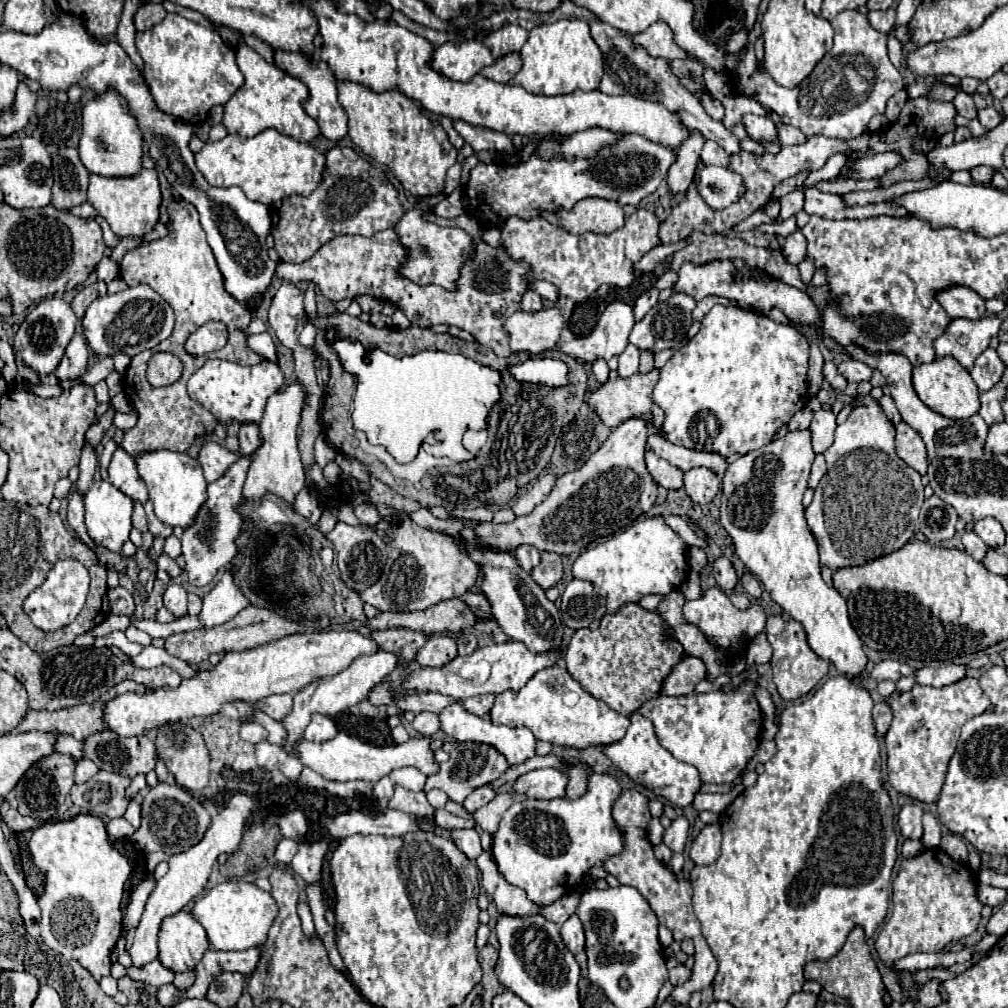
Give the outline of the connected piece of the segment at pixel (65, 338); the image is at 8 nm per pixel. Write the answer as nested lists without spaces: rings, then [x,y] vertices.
[[[57,297],[45,299],[21,323],[21,327],[15,335],[15,351],[31,369],[35,369],[41,377],[45,377],[57,369],[57,365],[65,353],[65,347],[69,345],[69,341],[75,333],[75,325],[77,325],[77,317],[69,303],[65,303],[63,299],[57,299]]]

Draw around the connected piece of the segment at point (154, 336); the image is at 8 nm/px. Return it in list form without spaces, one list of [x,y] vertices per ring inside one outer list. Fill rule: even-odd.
[[[137,285],[115,295],[95,299],[83,317],[83,333],[91,349],[99,355],[113,357],[117,353],[125,353],[133,357],[165,341],[173,333],[173,321],[175,315],[167,301],[163,301],[149,285]]]

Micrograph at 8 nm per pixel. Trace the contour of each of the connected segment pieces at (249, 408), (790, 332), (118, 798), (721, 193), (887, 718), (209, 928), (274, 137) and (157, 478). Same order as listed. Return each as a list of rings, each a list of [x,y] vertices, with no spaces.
[[[209,359],[201,369],[193,373],[187,381],[187,391],[193,401],[203,405],[221,425],[251,421],[259,423],[263,419],[263,409],[267,405],[267,397],[275,395],[285,383],[285,375],[277,363],[261,361],[259,365],[245,367],[239,363],[229,363],[223,359]]]
[[[715,305],[701,321],[699,333],[665,363],[653,389],[653,403],[665,411],[665,439],[687,449],[711,451],[725,457],[761,449],[779,427],[787,425],[807,405],[807,359],[809,343],[791,325],[775,323],[767,315],[741,307]]]
[[[99,771],[83,785],[73,785],[71,799],[83,811],[103,817],[115,819],[123,817],[129,805],[127,787],[131,785],[131,777],[123,777],[121,773]]]
[[[703,165],[697,169],[693,183],[711,209],[725,209],[743,197],[743,179],[739,173],[731,173],[727,167]]]
[[[881,701],[873,707],[873,721],[875,721],[877,735],[885,735],[891,721],[893,721],[893,713],[891,713],[891,707],[887,701]]]
[[[225,881],[215,885],[201,899],[197,899],[191,909],[191,915],[207,931],[207,937],[213,949],[243,951],[243,949],[259,947],[265,943],[267,931],[277,915],[277,903],[267,891],[257,889],[253,883]]]
[[[265,129],[259,135],[255,135],[255,139],[227,135],[221,141],[205,141],[203,149],[195,153],[195,165],[205,175],[209,185],[237,185],[251,201],[271,205],[283,197],[289,197],[291,193],[313,193],[321,181],[325,153],[307,143],[299,143],[287,135],[281,135],[275,129]]]
[[[169,449],[137,453],[133,455],[133,459],[137,463],[139,477],[149,489],[149,499],[155,507],[155,515],[171,527],[189,527],[195,521],[199,507],[207,499],[207,481],[203,477],[201,465],[187,453],[177,453]]]

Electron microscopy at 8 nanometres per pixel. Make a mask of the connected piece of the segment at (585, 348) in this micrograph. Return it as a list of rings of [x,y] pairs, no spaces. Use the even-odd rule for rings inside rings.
[[[613,301],[599,317],[597,327],[589,337],[573,339],[569,343],[559,343],[555,349],[575,357],[581,363],[593,363],[597,359],[611,359],[623,353],[629,343],[629,333],[635,325],[633,309],[627,303]]]

